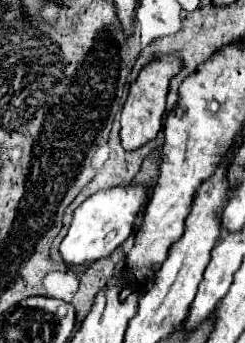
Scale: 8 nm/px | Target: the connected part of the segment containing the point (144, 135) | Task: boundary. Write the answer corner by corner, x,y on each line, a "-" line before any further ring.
161,55
161,57
153,59
153,63
145,65
141,69
139,77
131,83
127,101
125,101
123,111
121,111
121,133
119,133
125,151
139,149
159,135
161,121
165,115
169,83
179,73
179,69
183,69
183,59
179,59
177,55

